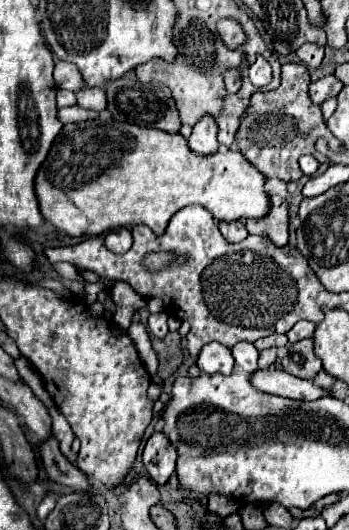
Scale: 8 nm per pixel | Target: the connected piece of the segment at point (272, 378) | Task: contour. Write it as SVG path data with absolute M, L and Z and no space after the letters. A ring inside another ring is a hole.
M256 371L250 377L252 385L264 393L296 399L296 401L316 401L320 397L328 397L330 391L314 385L310 379L298 379L286 371Z

